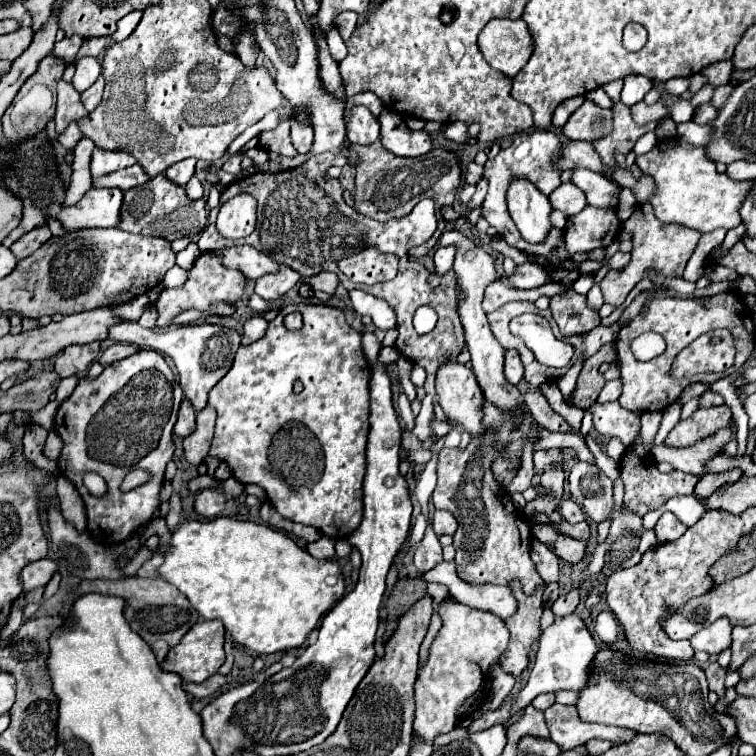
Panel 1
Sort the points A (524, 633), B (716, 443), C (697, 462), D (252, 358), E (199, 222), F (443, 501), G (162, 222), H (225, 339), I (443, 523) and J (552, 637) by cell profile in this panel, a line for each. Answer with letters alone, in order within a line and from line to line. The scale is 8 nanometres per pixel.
A
B C
D
E G
F
H
I
J

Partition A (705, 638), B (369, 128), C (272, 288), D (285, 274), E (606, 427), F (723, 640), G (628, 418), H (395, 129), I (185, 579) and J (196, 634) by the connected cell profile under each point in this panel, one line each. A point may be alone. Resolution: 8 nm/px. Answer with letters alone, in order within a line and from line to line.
A F
B
C D
E G
H
I
J

